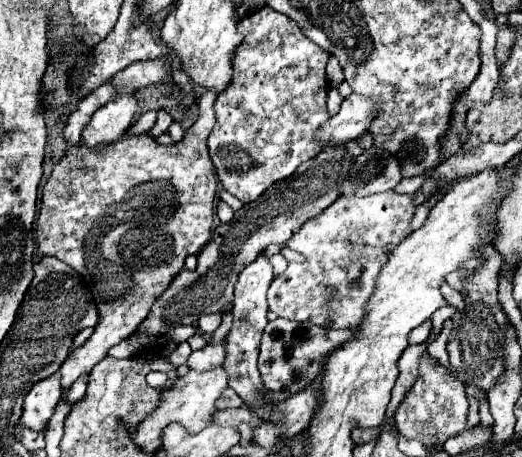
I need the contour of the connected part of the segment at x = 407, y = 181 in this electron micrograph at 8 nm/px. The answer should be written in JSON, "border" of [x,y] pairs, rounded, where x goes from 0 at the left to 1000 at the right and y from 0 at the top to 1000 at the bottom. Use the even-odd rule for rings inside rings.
{"border":[[[822,368],[814,381],[803,381],[795,389],[772,389],[772,398],[764,398],[764,407],[757,407],[757,416],[764,425],[791,425],[791,420],[799,420],[810,407],[814,389],[822,389],[826,376],[830,376],[830,368]]]}

